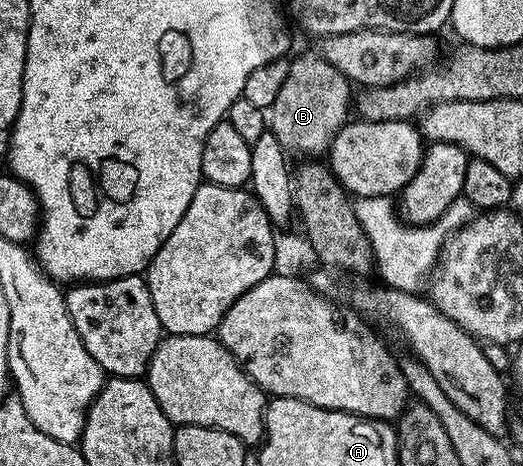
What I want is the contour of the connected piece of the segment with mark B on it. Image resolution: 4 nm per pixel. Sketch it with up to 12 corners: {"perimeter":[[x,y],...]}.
{"perimeter":[[319,53],[293,57],[266,122],[289,155],[320,156],[354,86]]}

